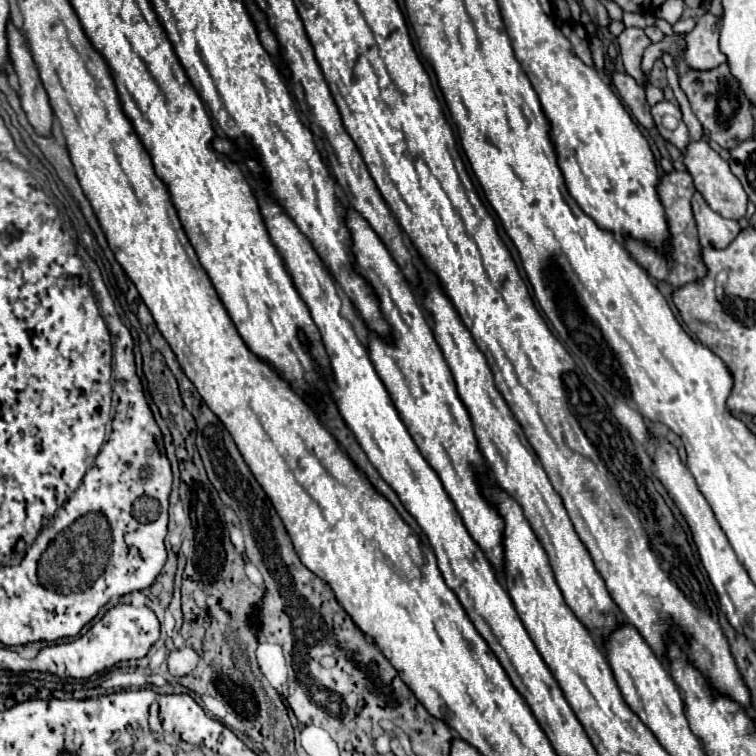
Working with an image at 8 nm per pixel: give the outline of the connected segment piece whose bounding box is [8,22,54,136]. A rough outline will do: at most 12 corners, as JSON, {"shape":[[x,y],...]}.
{"shape":[[8,24],[20,102],[38,136],[54,124],[26,38]]}

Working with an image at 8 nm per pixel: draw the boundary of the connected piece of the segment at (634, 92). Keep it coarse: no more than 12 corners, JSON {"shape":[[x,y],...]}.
{"shape":[[626,72],[612,82],[632,116],[652,128],[644,88]]}

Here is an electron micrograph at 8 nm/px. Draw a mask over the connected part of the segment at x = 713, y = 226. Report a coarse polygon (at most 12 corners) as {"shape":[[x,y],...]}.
{"shape":[[700,192],[692,210],[704,248],[726,248],[738,236],[736,220],[718,216]]}

